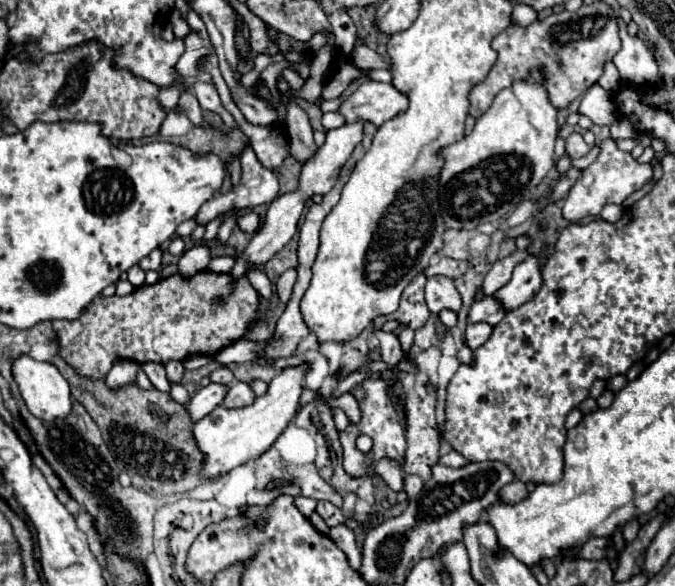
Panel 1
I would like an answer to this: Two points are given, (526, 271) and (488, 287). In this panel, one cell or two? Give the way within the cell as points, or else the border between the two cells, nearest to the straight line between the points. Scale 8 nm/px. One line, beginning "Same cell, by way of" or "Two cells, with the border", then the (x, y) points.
Two cells, with the border (492, 296), (497, 290), (500, 290), (505, 284), (509, 283), (515, 266), (524, 262), (530, 255)

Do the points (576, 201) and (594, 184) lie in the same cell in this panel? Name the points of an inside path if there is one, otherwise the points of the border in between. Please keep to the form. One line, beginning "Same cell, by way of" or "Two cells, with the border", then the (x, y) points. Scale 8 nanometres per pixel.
Same cell, by way of (592, 200)

